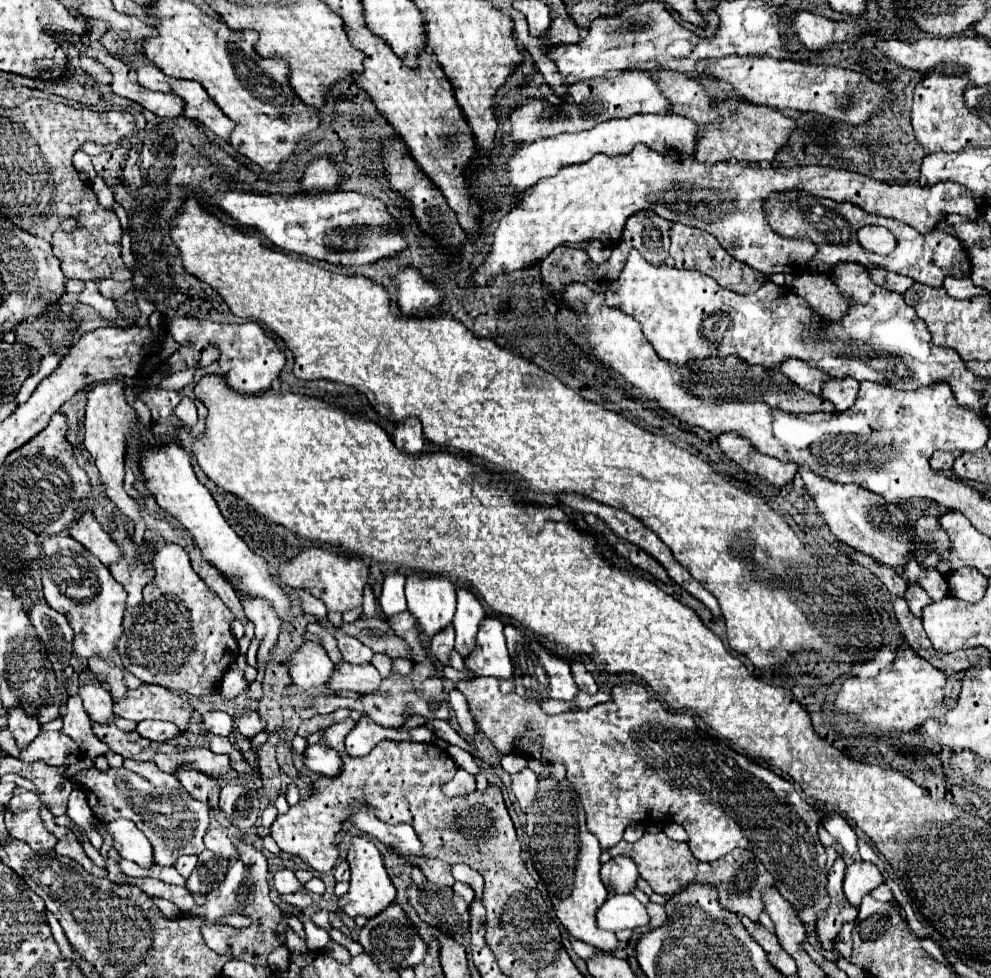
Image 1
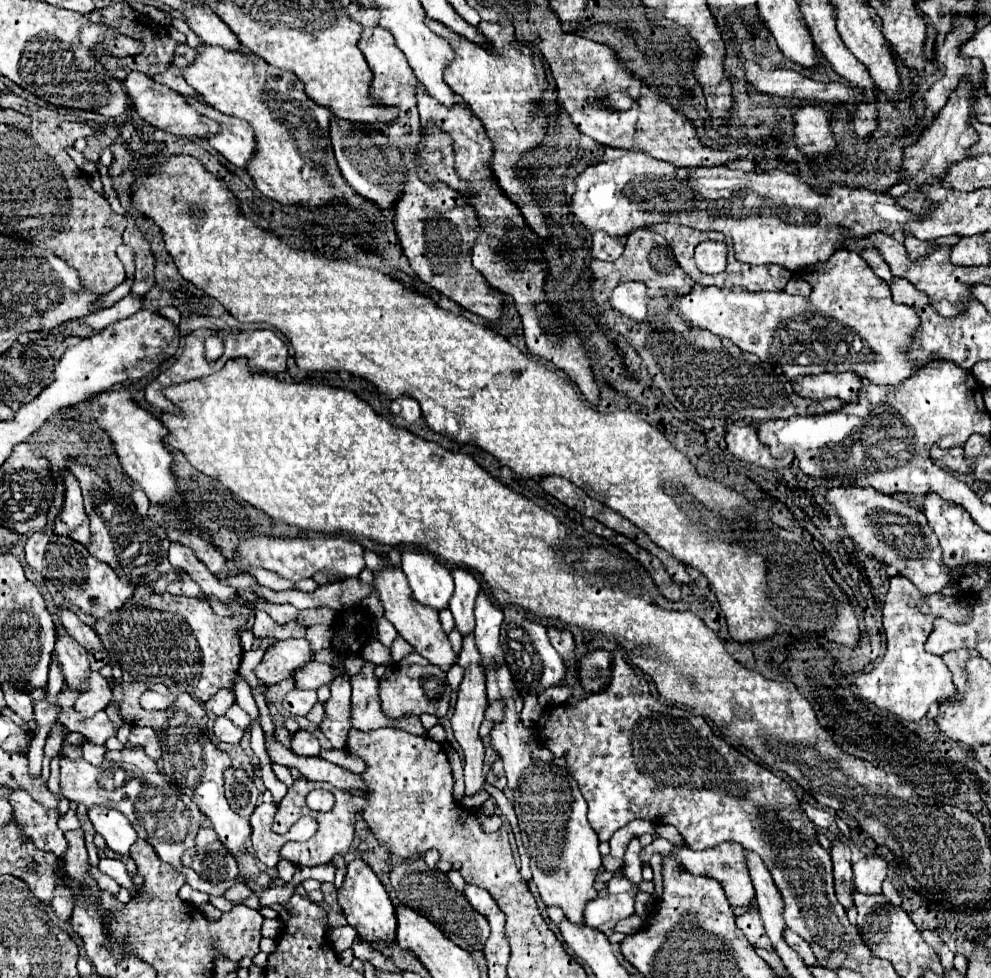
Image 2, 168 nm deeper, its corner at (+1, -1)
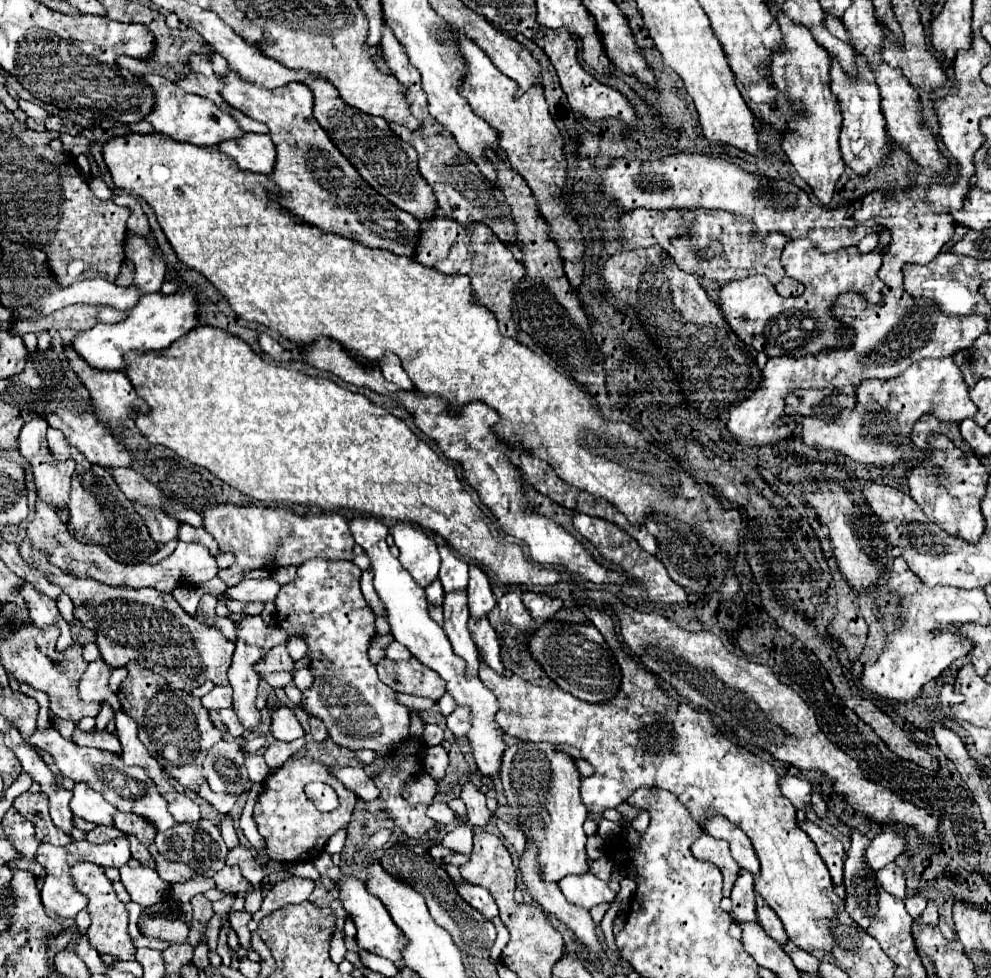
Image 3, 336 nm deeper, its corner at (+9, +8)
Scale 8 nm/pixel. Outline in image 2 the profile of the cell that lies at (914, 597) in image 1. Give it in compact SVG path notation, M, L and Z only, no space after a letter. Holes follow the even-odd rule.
M894 576L890 580L890 590L882 608L884 630L888 638L886 658L868 674L858 676L860 696L868 696L868 702L884 708L888 712L898 712L902 720L918 722L926 716L930 704L946 702L956 694L952 684L952 674L940 656L924 652L928 634L934 630L934 618L946 618L952 622L968 620L968 596L964 602L964 592L958 588L944 588L936 594L920 592L908 578Z

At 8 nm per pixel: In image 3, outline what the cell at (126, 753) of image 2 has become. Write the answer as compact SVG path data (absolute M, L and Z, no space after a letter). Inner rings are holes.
M74 729L74 743L84 745L84 747L96 747L96 749L104 749L110 753L120 753L120 741L116 735L106 733L106 731L90 731L90 733L82 733L78 729Z

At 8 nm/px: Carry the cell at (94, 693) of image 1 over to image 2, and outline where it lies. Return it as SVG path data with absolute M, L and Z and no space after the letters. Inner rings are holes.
M56 626L56 648L54 648L58 666L64 672L64 678L72 688L78 692L84 692L88 688L88 676L90 676L90 664L86 658L86 650L76 644L76 640L66 632Z

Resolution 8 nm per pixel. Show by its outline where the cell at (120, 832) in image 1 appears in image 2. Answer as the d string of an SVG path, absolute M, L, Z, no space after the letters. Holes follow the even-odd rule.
M106 806L88 808L88 818L94 824L94 830L106 840L106 844L120 854L128 854L132 842L136 842L136 830L128 822L128 818Z

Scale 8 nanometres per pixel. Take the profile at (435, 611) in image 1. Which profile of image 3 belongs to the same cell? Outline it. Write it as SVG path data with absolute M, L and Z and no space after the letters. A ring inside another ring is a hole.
M398 523L390 529L396 547L400 549L400 563L420 587L428 587L438 579L440 555L436 543L416 525Z

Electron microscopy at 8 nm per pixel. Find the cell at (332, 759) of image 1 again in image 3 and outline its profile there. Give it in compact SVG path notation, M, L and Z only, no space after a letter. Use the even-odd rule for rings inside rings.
M280 707L272 711L272 735L278 741L294 741L298 737L304 737L304 729L300 725L300 721L296 719L296 715L292 713L292 709L288 707Z

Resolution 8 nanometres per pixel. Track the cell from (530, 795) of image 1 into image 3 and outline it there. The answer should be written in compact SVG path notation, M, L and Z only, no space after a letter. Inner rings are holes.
M470 619L468 621L468 629L472 633L472 641L476 643L476 647L482 653L484 663L496 671L498 675L504 675L504 665L500 659L500 643L496 637L496 631L490 627L488 619Z

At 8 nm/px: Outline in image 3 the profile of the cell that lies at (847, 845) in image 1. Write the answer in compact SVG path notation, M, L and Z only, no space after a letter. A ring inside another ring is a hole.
M788 775L788 777L780 779L780 789L792 801L792 805L796 809L812 809L812 803L810 803L812 787L810 787L808 781Z

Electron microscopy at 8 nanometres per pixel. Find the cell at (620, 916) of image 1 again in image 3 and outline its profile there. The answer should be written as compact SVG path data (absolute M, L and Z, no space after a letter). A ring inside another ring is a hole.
M592 873L568 875L558 883L558 887L568 899L568 903L584 909L592 909L600 903L612 903L616 899L616 893L608 887L608 883L604 883Z

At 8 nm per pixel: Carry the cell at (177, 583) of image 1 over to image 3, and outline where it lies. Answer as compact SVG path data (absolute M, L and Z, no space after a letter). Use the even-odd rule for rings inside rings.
M28 541L20 543L20 555L34 569L42 569L50 583L58 585L74 603L74 617L96 635L98 649L108 667L126 667L128 663L140 663L160 675L164 675L168 687L192 691L206 679L216 685L228 685L228 669L234 653L234 645L212 625L200 623L192 615L172 615L162 609L162 593L156 589L130 589L108 587L94 579L76 579L64 571L52 567L44 551L32 551ZM198 651L200 665L196 667ZM192 653L192 655L190 655Z

